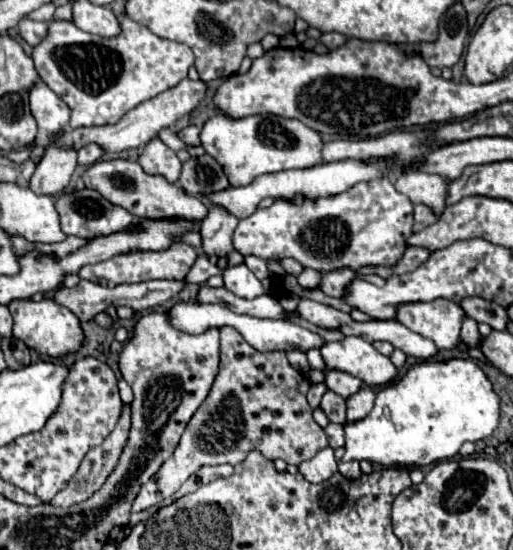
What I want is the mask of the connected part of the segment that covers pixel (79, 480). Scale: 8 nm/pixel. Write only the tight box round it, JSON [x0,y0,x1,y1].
[51,404,131,506]

